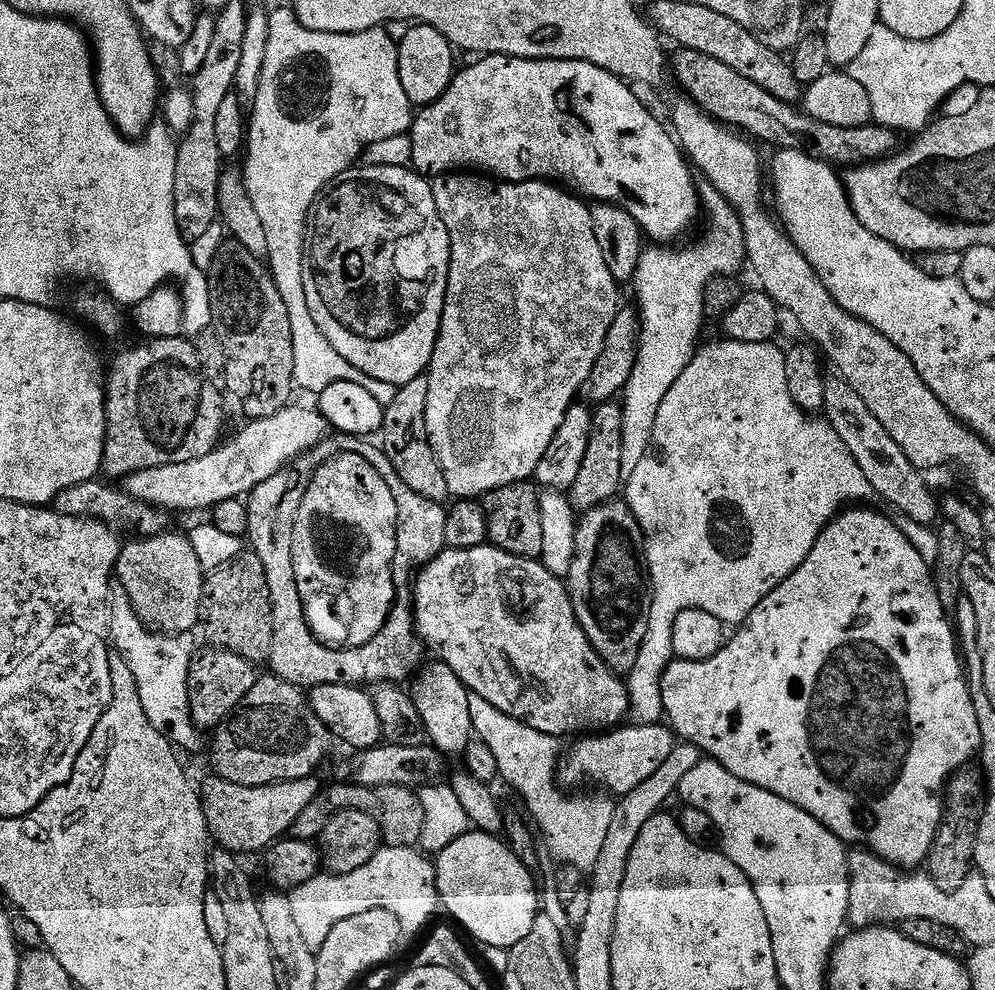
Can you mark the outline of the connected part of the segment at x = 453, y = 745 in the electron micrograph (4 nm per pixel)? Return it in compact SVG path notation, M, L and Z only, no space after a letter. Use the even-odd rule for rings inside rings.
M428 662L416 673L411 684L412 701L414 706L418 706L418 714L422 714L431 747L437 748L445 757L452 756L455 752L456 755L463 753L474 738L474 733L470 718L470 693L458 674L454 674L450 666Z

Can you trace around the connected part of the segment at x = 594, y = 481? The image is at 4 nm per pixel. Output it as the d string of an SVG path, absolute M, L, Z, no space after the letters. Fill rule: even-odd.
M616 402L595 405L592 408L590 442L586 446L586 458L582 458L582 466L578 469L578 478L574 478L574 486L566 492L573 510L583 514L598 504L608 503L619 493L616 492L619 488L621 491L625 476L623 407Z

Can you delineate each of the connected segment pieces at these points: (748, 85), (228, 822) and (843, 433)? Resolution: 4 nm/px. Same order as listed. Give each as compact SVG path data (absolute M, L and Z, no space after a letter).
M680 48L677 53L673 60L671 57L670 72L671 75L672 72L676 75L677 82L684 87L683 95L687 99L695 100L698 107L712 119L755 138L761 145L773 144L773 149L776 150L798 150L833 166L872 164L875 160L882 160L897 151L898 136L891 128L884 128L875 122L857 128L818 122L818 118L810 118L796 104L782 102L774 98L774 94L758 86L758 82L742 78L738 70L726 66L726 62L718 62L718 58L698 54L689 48Z
M209 775L204 788L199 789L204 801L204 817L208 823L208 834L216 840L225 852L245 854L244 852L260 852L272 847L277 840L291 833L296 819L314 802L314 798L322 791L322 784L316 781L315 775L301 780L283 780L277 784L266 786L238 786L234 782L226 782L221 776Z
M839 374L829 375L824 381L822 416L828 421L832 432L838 434L842 442L846 442L846 450L854 454L854 462L858 462L862 474L866 474L866 482L870 482L877 497L880 495L886 503L893 504L901 512L901 517L910 518L915 524L932 526L937 523L942 504L938 496L936 500L935 494L928 489L924 481L925 473L915 468L910 458L906 458L902 446L898 446L898 442L886 434L886 426L874 418L874 413L866 407L866 402L862 402L854 386L850 386L850 382L846 382Z

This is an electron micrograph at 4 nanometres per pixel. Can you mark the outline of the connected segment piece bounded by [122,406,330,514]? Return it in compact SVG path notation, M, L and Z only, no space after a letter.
M289 406L270 418L248 420L237 436L223 441L210 454L190 462L154 466L123 477L122 491L169 513L196 512L227 500L247 497L258 485L272 478L278 470L289 467L301 456L311 453L329 435L330 425L319 411Z

